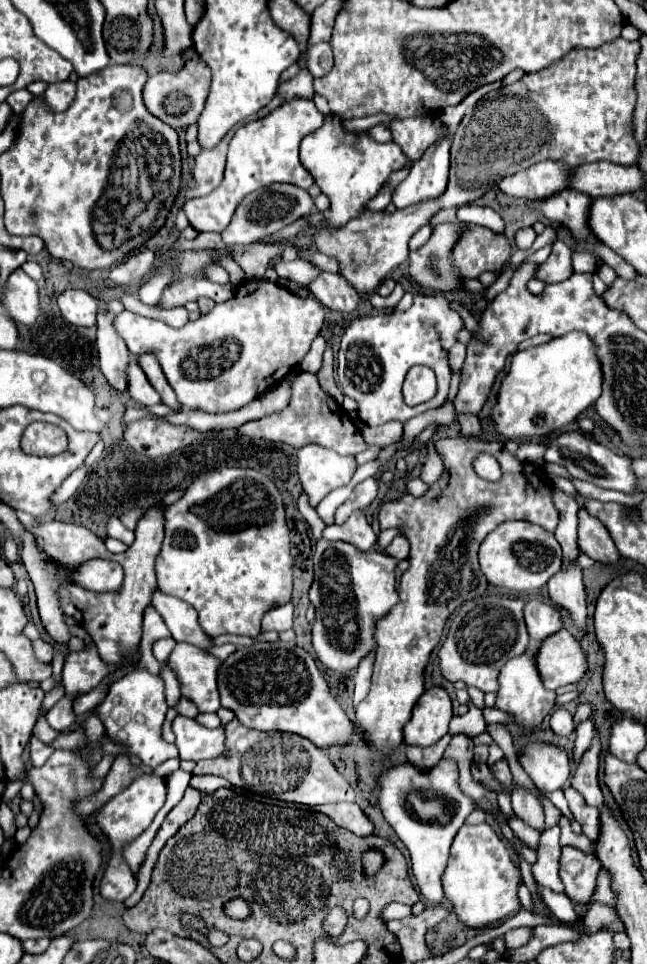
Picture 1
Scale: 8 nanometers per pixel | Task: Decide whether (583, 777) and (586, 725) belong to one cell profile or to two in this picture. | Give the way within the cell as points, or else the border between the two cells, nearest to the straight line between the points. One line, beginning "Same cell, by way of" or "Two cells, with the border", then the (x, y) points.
Two cells, with the border (574, 764), (578, 764), (580, 762), (580, 759), (582, 758), (584, 751), (586, 751), (586, 749), (590, 747), (594, 736), (595, 726)

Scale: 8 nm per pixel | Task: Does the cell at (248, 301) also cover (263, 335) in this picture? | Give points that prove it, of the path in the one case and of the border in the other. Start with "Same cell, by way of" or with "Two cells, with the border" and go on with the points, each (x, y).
Same cell, by way of (263, 317)

